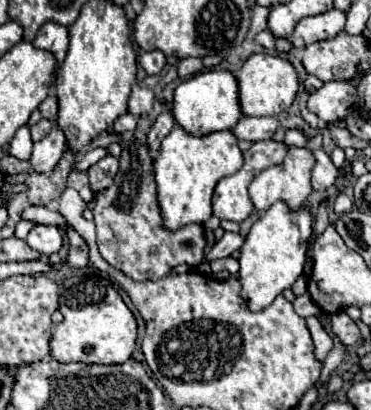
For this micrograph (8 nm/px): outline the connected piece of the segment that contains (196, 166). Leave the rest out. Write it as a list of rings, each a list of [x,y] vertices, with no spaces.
[[[176,125],[170,135],[162,141],[160,153],[154,161],[154,175],[158,185],[158,203],[164,217],[166,229],[174,231],[190,223],[204,225],[212,217],[212,193],[216,183],[222,177],[234,175],[242,167],[242,151],[238,147],[238,139],[232,131],[214,131],[202,137],[194,137],[186,133],[180,125]]]

